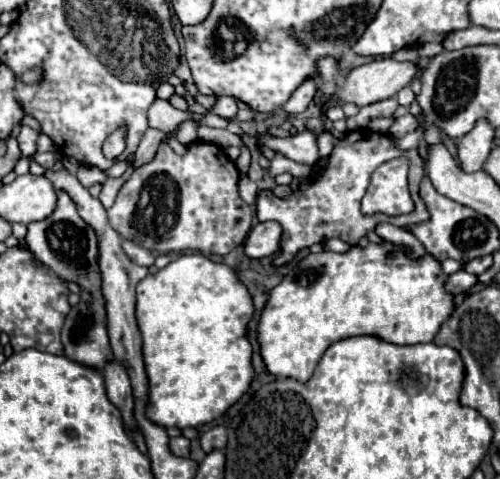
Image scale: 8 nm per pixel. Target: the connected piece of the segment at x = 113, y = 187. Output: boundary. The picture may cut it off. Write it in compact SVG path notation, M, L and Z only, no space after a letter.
M128 166L127 170L120 178L109 178L103 184L99 200L106 210L112 207L121 186L129 179L134 170L132 166Z

